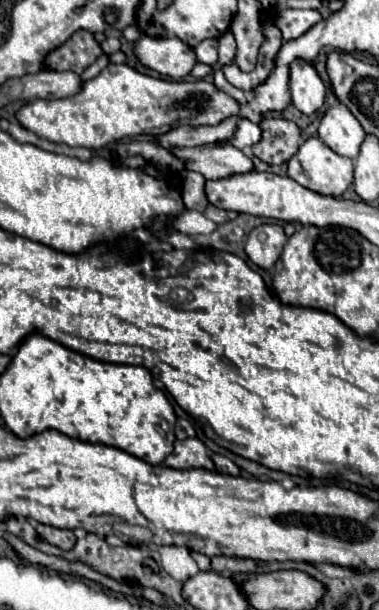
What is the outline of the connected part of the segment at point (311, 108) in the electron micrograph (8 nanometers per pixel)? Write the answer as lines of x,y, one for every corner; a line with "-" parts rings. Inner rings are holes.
306,60
290,64
290,98
302,114
314,114
324,104
324,82

